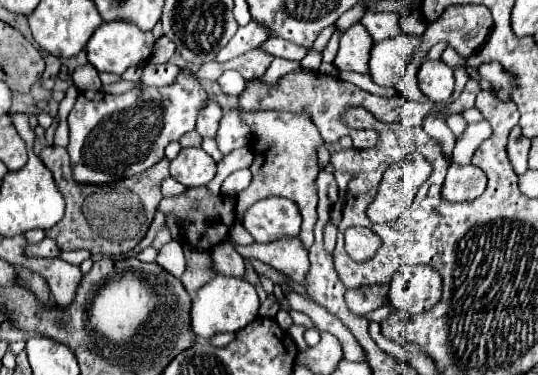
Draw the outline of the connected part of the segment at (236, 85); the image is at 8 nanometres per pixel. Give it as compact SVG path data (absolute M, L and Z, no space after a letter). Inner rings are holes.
M226 71L226 73L218 79L218 83L220 83L222 91L228 93L228 95L238 95L238 93L244 89L244 85L246 85L246 81L240 77L238 71Z

